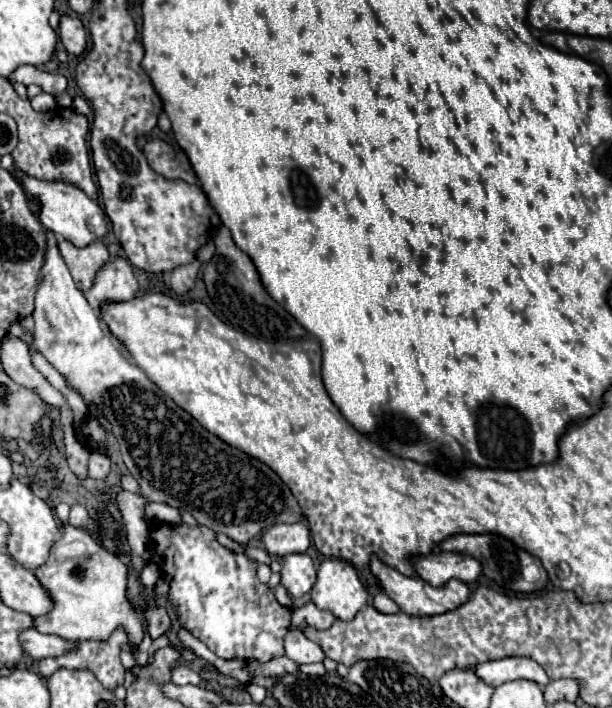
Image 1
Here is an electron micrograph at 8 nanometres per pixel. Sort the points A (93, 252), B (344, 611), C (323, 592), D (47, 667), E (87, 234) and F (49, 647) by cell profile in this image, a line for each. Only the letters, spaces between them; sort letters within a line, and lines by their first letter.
A
B C
D
E
F

